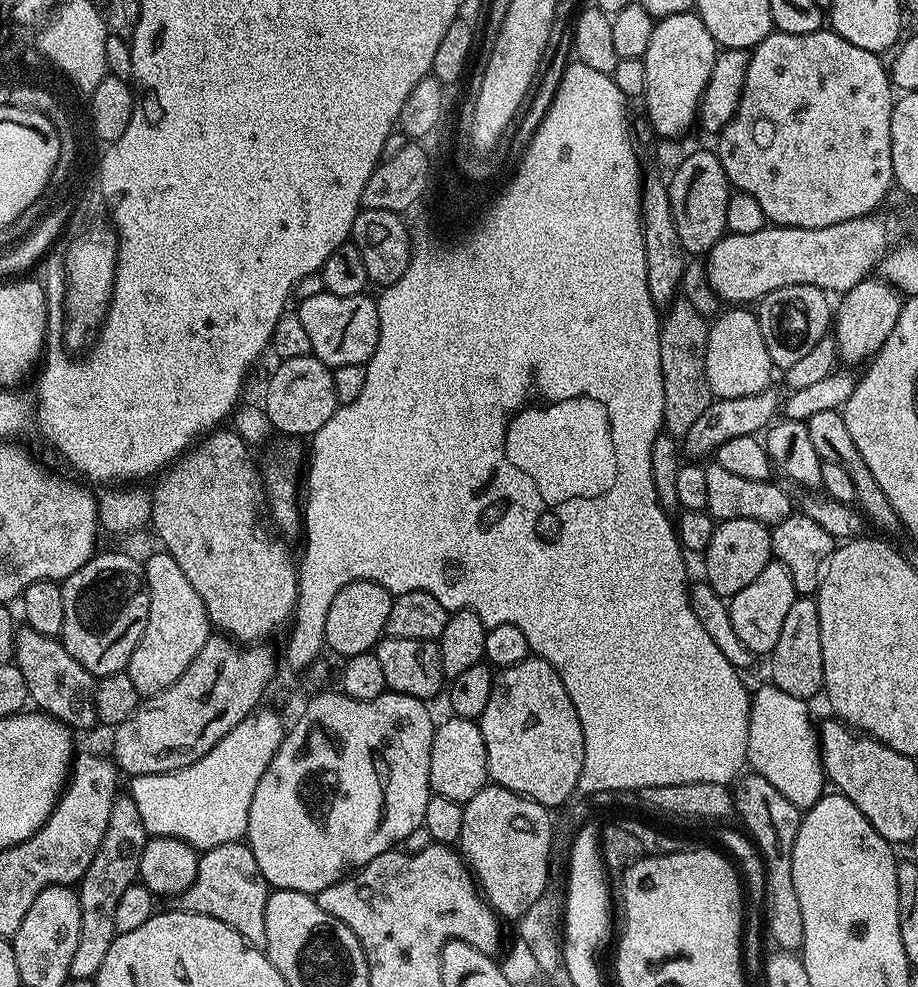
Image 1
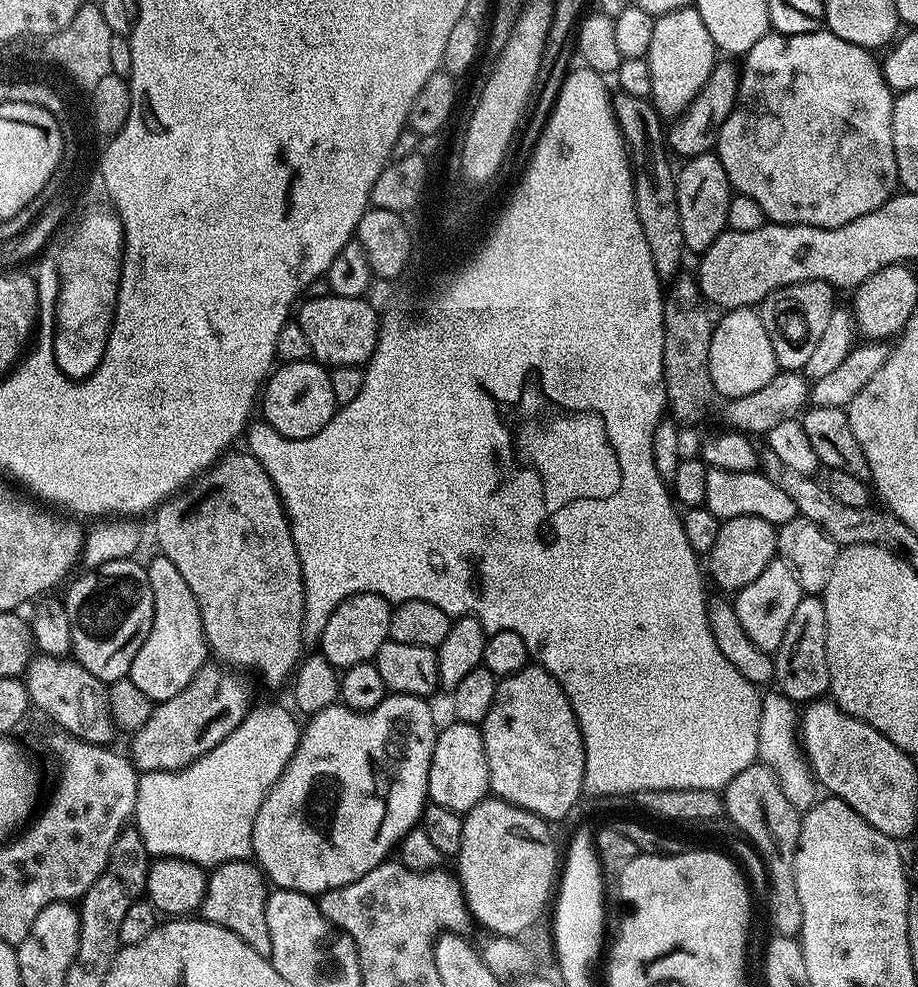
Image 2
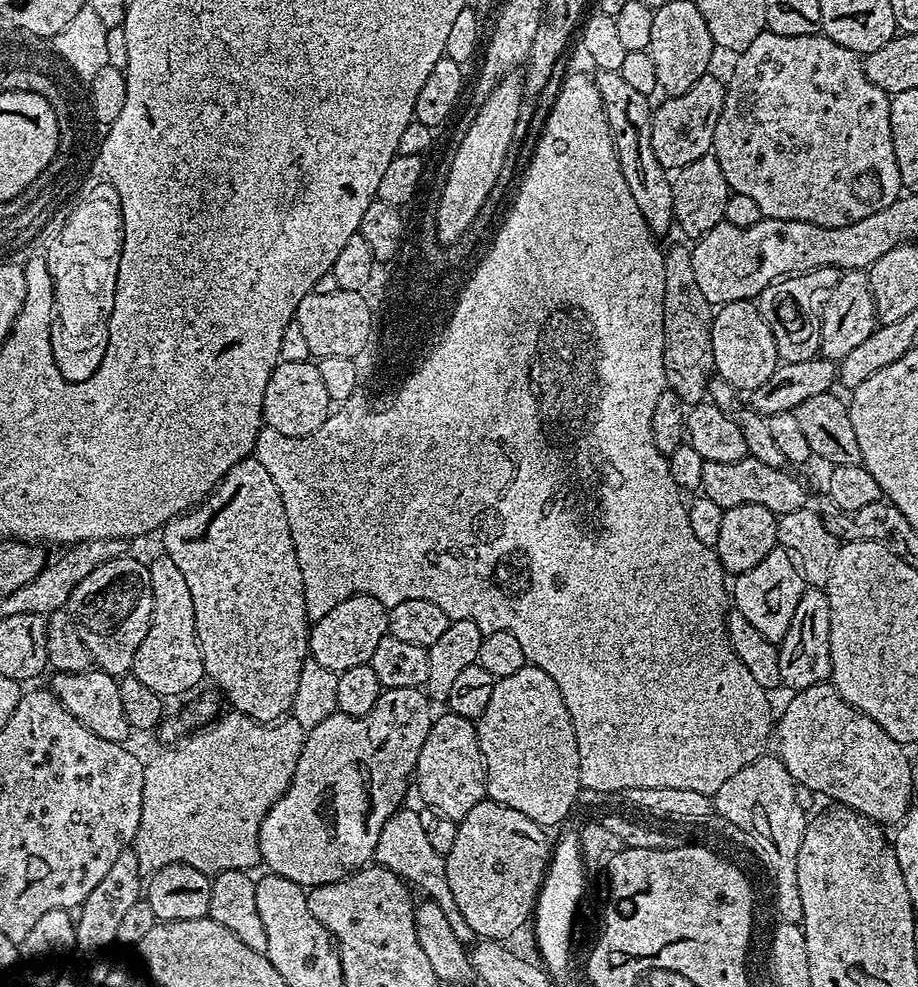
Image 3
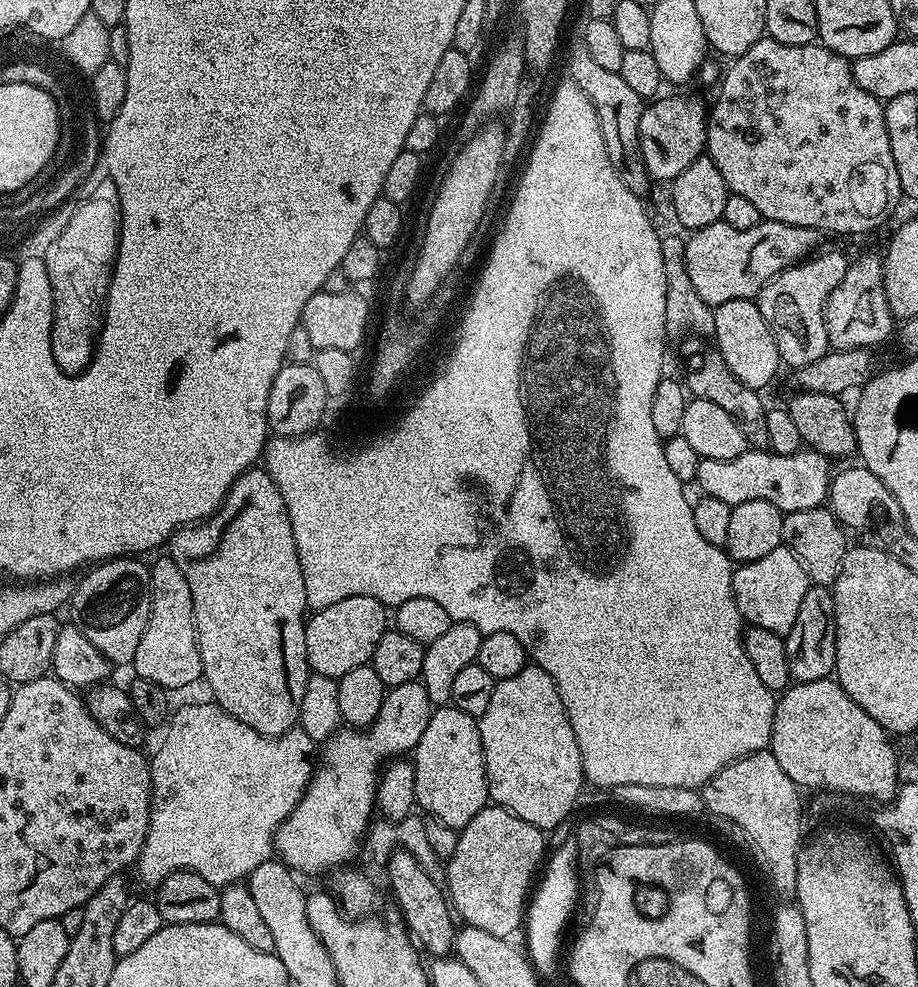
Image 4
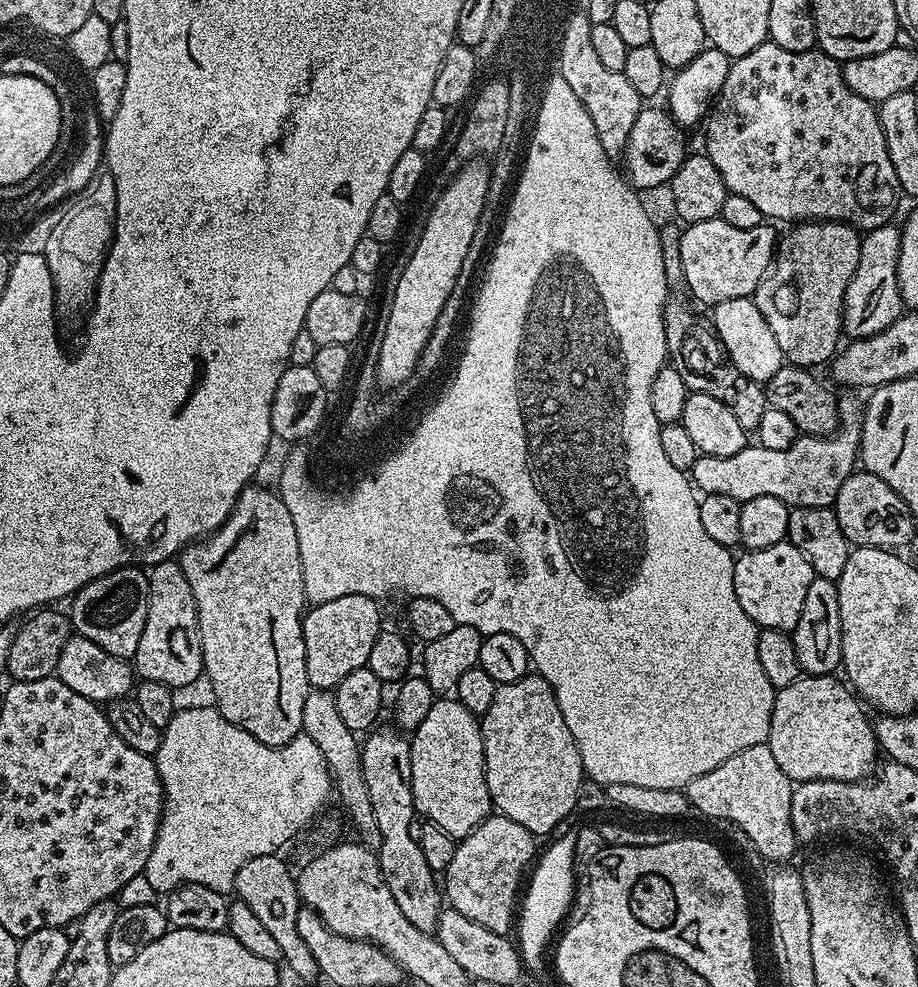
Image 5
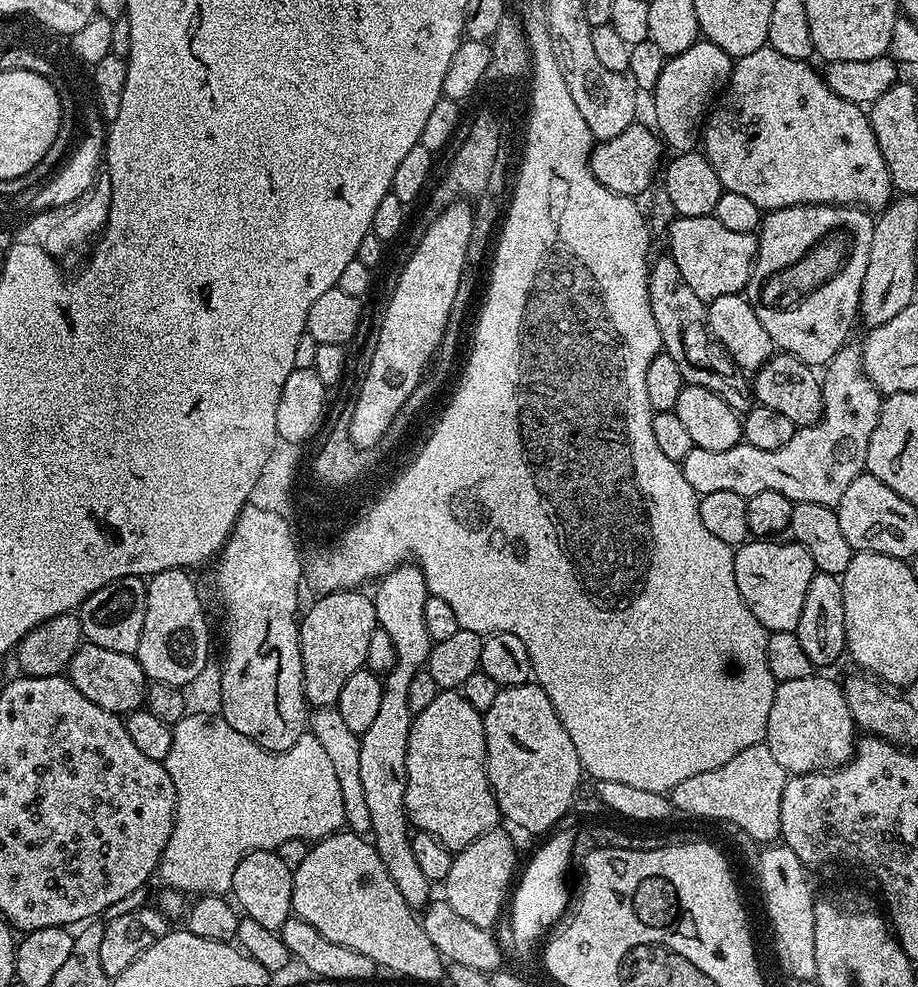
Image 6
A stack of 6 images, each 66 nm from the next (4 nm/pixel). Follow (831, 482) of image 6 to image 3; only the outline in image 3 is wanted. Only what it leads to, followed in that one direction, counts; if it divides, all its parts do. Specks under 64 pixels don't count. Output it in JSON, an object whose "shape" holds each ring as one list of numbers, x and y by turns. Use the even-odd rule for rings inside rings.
{"shape":[[751,458,738,462,710,462,706,460,702,466,703,495,710,498,710,502,718,502,718,506,733,508,743,504,766,506,766,510,775,512,777,517,790,514,794,510,805,507,809,503,804,488,784,468,770,469,768,466]]}

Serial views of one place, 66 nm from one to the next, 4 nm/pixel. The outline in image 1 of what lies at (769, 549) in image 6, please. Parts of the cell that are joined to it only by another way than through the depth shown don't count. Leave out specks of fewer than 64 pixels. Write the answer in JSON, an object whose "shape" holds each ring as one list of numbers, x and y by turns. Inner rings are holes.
{"shape":[[773,562,746,586,746,590,738,590,736,596,731,597,727,605,730,620,734,622,734,630,746,642,746,646,757,657,767,657,778,646,778,634,782,634,782,622,786,622,786,614,790,606,798,599,798,593,786,566,779,562]]}

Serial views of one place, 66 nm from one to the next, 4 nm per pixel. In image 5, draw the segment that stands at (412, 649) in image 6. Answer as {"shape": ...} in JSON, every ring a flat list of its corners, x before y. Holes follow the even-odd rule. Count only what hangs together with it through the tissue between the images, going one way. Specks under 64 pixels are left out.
{"shape":[[377,726,371,729,363,737,360,750,362,774,368,787,373,821,381,831,378,859,382,878,386,886,390,886,390,894,394,894,398,910,402,910,403,916,409,922,414,922,418,930,432,934,435,933,442,911,442,888,438,883,437,873,426,866,419,839,414,835,414,824,412,828,412,819,417,819,418,816,410,782,412,746,409,737,399,727,391,727]]}

